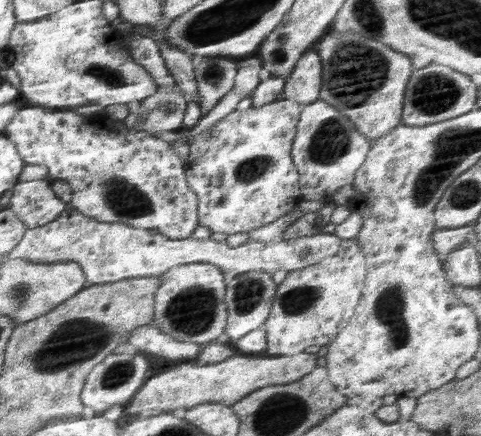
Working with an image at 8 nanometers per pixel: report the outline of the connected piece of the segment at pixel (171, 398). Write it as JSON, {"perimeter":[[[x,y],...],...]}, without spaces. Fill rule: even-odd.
{"perimeter":[[[303,352],[302,354],[297,354],[297,355],[283,355],[283,356],[271,356],[271,357],[257,357],[257,355],[235,355],[235,357],[231,357],[231,359],[227,359],[227,361],[223,361],[223,363],[215,363],[215,364],[201,364],[199,361],[197,361],[197,363],[191,363],[191,361],[196,361],[196,360],[188,360],[187,363],[182,363],[181,365],[179,364],[179,367],[167,368],[162,373],[152,377],[151,381],[147,383],[147,386],[143,387],[143,390],[141,390],[132,399],[132,401],[125,406],[125,414],[139,415],[139,417],[148,418],[155,415],[161,415],[163,412],[177,411],[177,409],[181,409],[181,407],[184,407],[189,410],[192,407],[198,406],[199,404],[204,404],[209,402],[225,403],[229,406],[234,406],[235,402],[238,402],[241,398],[243,398],[243,396],[247,396],[247,394],[250,394],[251,392],[255,390],[261,390],[263,387],[277,386],[277,385],[295,382],[297,381],[297,379],[301,379],[305,377],[305,375],[311,374],[311,371],[314,371],[317,365],[317,358],[318,358],[317,354],[315,353]]]}

